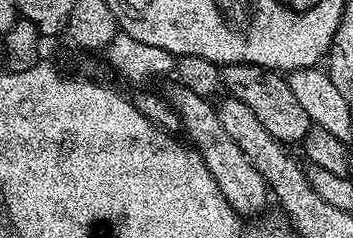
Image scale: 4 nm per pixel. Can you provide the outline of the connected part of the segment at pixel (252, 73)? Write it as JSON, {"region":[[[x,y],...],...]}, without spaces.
{"region":[[[230,63],[222,71],[222,87],[229,96],[242,101],[258,117],[259,124],[285,145],[303,144],[304,138],[312,130],[314,124],[306,115],[293,90],[290,89],[287,78],[281,72],[267,71],[265,67],[249,63]]]}

